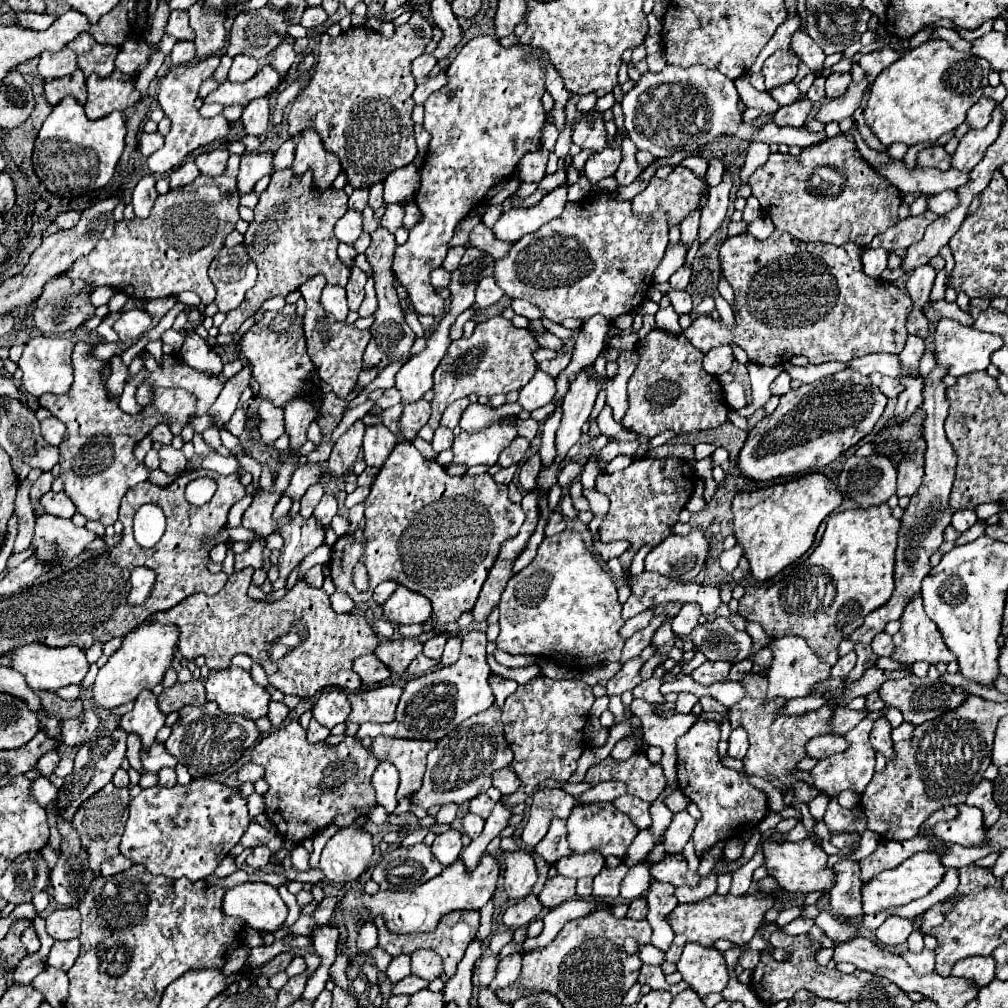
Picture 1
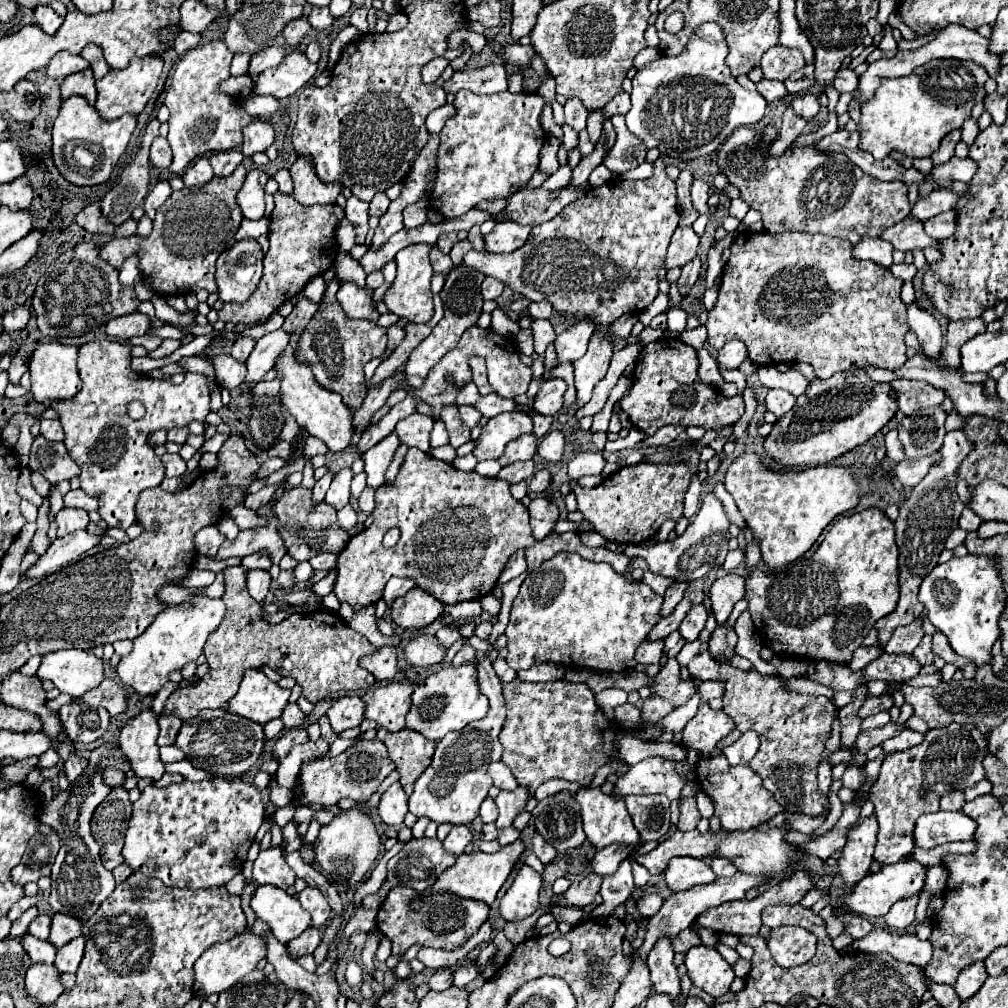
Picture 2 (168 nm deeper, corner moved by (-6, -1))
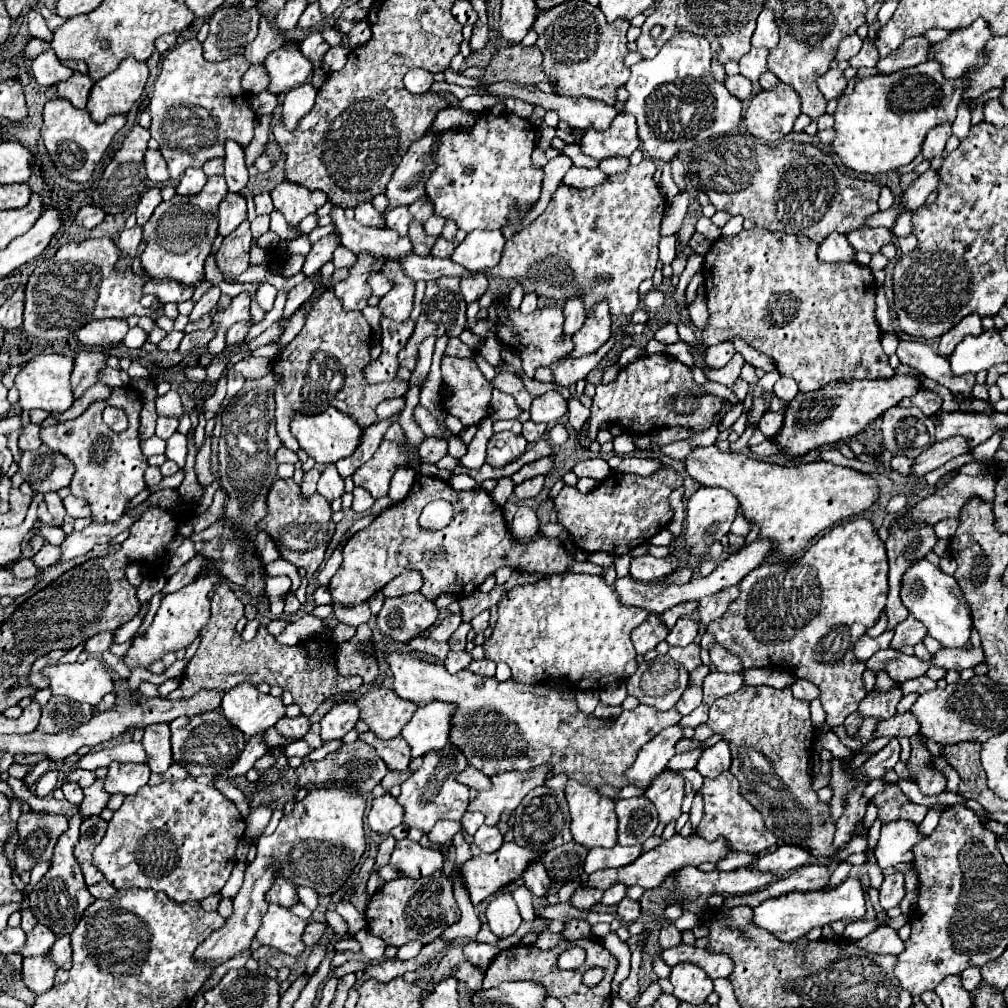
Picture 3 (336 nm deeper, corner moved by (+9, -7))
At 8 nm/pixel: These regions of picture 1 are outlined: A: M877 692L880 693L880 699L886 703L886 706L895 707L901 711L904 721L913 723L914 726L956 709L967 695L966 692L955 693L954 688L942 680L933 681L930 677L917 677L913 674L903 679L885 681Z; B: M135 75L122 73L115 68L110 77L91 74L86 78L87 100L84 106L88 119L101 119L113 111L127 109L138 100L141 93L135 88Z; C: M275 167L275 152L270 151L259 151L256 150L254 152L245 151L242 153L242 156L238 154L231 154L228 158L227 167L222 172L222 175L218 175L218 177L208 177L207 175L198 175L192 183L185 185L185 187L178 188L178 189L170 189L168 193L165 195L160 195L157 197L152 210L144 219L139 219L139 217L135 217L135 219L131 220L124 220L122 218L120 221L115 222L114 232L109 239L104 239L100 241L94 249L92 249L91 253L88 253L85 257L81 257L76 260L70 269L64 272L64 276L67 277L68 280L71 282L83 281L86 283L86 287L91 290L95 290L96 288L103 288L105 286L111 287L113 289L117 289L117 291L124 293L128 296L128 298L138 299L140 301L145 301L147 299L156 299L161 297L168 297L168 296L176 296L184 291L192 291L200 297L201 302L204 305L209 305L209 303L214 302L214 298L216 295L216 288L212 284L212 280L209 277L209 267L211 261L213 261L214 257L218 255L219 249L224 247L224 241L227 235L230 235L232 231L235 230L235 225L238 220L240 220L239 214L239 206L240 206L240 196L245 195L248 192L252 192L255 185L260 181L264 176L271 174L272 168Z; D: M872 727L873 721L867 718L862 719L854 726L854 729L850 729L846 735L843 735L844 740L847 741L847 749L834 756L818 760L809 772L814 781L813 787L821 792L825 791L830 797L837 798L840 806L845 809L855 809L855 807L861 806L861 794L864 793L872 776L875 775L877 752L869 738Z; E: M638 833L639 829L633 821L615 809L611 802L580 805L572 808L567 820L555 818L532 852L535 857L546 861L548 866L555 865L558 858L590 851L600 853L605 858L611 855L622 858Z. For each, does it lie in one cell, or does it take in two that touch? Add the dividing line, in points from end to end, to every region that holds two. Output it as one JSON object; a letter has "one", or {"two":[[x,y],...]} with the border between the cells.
{"A":"one","B":"one","C":{"two":[[241,156],[236,177],[237,190],[241,194]]},"D":{"two":[[860,795],[853,790],[846,789],[837,797]]},"E":{"two":[[567,820],[566,840],[572,853]]}}

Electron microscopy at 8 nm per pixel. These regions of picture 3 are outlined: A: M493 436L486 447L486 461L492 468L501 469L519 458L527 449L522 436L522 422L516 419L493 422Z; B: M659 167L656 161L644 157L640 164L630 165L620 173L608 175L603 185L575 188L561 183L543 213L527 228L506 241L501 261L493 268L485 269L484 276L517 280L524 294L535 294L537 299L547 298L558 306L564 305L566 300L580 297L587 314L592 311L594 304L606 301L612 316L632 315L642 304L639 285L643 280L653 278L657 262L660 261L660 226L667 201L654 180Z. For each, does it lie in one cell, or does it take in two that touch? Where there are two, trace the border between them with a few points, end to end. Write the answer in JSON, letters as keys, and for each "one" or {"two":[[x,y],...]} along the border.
{"A":{"two":[[493,433],[509,430],[521,435]]},"B":"one"}

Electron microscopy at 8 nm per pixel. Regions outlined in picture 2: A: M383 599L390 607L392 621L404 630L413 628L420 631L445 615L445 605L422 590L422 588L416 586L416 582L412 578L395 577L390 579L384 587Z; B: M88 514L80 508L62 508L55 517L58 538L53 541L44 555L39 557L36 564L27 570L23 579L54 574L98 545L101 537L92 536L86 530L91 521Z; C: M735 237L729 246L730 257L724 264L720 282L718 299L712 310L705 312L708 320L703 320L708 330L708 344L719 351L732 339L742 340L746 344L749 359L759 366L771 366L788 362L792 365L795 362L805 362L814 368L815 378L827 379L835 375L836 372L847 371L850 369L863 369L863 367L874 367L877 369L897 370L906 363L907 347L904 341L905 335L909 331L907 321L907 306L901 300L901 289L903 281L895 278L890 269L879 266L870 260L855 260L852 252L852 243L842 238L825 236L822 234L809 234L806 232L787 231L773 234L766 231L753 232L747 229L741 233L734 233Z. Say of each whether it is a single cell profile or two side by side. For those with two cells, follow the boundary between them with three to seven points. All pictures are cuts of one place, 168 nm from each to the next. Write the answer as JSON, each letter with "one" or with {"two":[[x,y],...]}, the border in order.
{"A":{"two":[[415,587],[399,595],[388,604]]},"B":{"two":[[85,529],[76,529],[58,537]]},"C":"one"}

